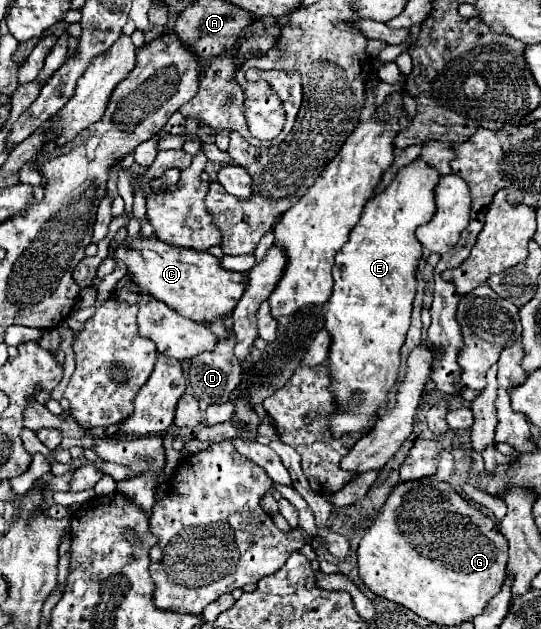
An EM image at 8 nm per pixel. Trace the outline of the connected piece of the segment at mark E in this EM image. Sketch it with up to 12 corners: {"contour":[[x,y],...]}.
{"contour":[[402,167],[336,253],[334,437],[400,371],[440,173]]}

